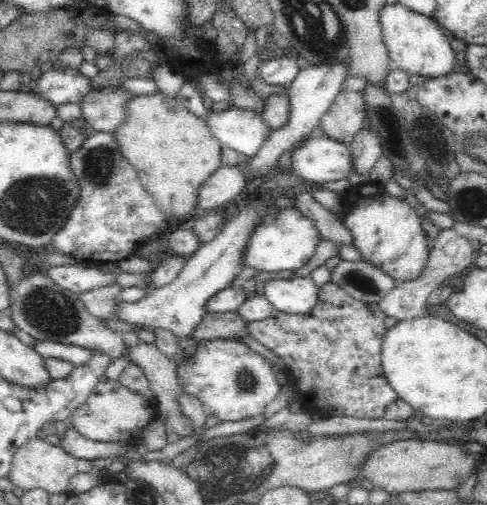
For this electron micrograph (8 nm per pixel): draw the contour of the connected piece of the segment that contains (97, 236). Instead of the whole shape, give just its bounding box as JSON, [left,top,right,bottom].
[51,131,166,265]

